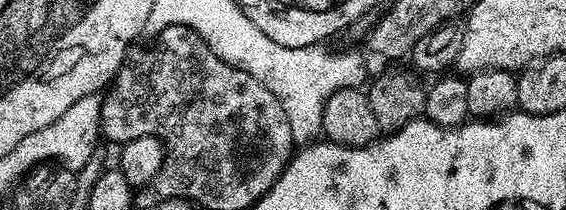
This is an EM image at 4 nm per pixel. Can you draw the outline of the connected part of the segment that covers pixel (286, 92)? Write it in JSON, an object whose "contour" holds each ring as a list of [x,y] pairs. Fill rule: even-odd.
{"contour":[[[280,44],[278,61],[274,61],[274,65],[262,65],[258,73],[254,73],[254,69],[248,70],[254,79],[262,86],[268,87],[278,98],[288,119],[292,137],[298,145],[309,144],[317,138],[315,137],[317,134],[321,134],[325,107],[336,92],[361,88],[366,81],[360,56],[340,55],[335,58],[323,49],[324,47],[320,45],[288,48]]]}

